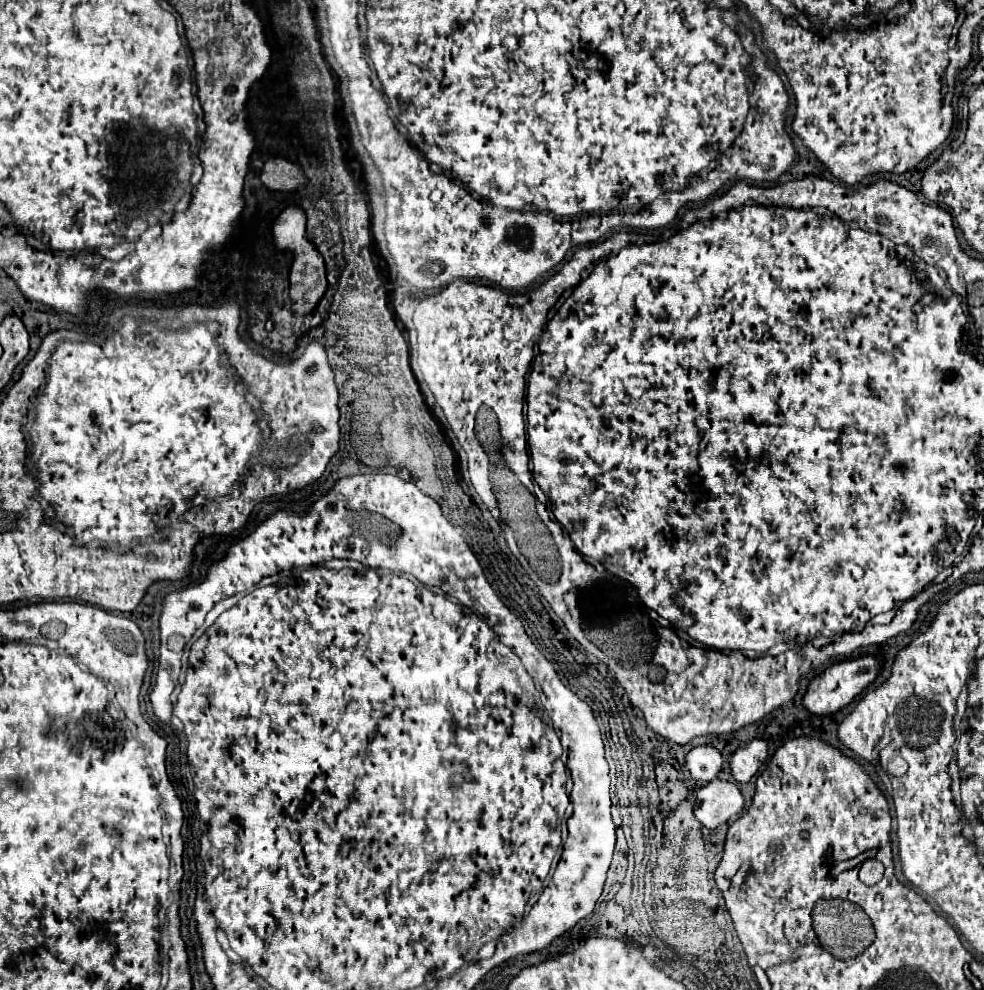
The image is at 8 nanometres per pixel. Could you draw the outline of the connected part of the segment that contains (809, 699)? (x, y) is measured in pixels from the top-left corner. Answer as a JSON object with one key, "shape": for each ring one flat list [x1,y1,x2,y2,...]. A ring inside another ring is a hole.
{"shape":[[866,655,860,659,852,659,852,661,840,661,812,679,812,683,808,685,808,689,804,693,802,705,812,715,818,715,818,717,832,715,832,713,840,711,842,707,846,707,864,687,868,687,876,679,876,675,878,675,878,659,876,657]]}

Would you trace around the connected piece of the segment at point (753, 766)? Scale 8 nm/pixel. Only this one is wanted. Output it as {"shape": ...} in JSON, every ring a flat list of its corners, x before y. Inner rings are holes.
{"shape":[[756,739,746,743,746,747,738,749,730,759,732,777,738,783,748,783,760,769,760,765,768,757,768,743,764,739]]}

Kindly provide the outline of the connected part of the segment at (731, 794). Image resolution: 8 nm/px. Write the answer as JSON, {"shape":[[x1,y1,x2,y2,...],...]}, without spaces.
{"shape":[[714,779,698,789,694,815,704,827,716,829,726,821,740,817,742,809,744,809,744,797,736,787,736,783]]}

